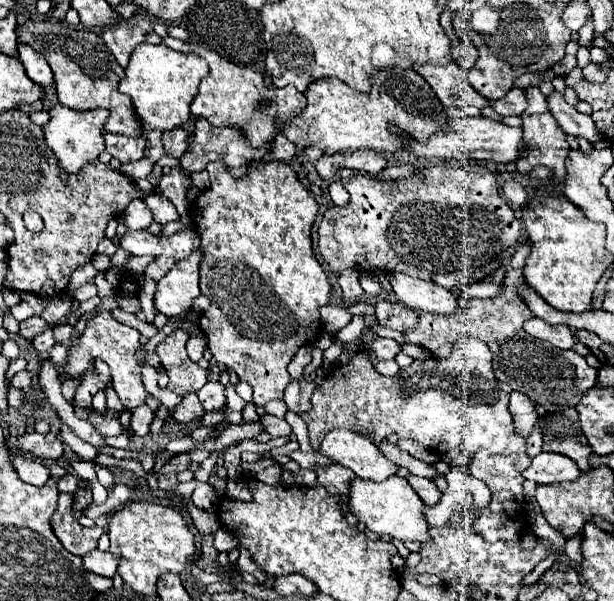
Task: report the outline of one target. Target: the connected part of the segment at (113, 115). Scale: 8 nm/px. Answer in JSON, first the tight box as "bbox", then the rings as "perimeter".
{"bbox":[18,21,144,135],"perimeter":[[[30,21],[18,31],[18,41],[38,49],[54,73],[56,83],[56,95],[58,101],[64,107],[76,109],[76,111],[92,111],[92,109],[108,109],[108,133],[118,135],[144,135],[144,129],[140,127],[140,121],[134,115],[132,99],[128,95],[122,95],[118,91],[120,79],[124,79],[124,69],[116,63],[114,55],[108,51],[106,43],[102,43],[100,35],[82,27],[72,27],[62,21]]]}

